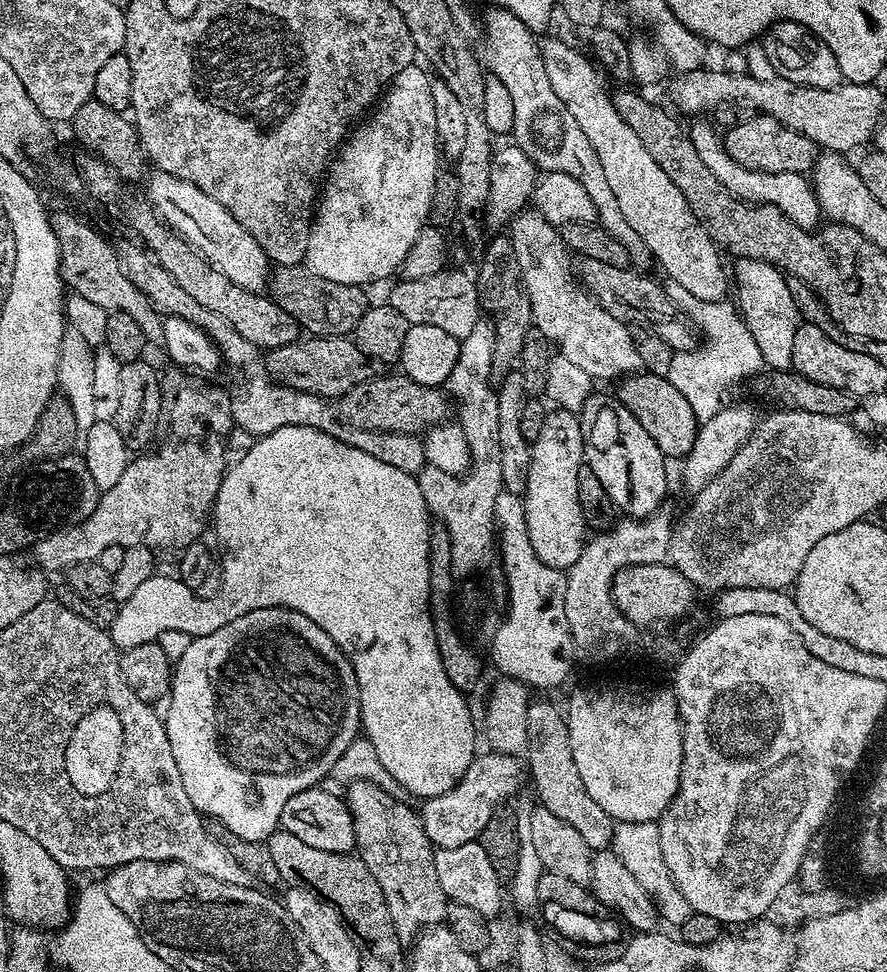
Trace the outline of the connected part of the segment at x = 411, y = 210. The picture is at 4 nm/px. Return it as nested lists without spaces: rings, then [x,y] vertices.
[[[416,62],[406,66],[406,70],[398,70],[371,115],[359,125],[361,128],[357,132],[355,129],[341,143],[335,153],[318,196],[318,207],[304,255],[304,264],[318,274],[318,278],[369,286],[375,280],[395,277],[395,272],[410,254],[410,246],[414,246],[418,234],[428,224],[430,198],[438,173],[438,141],[432,97],[433,77],[425,72]]]

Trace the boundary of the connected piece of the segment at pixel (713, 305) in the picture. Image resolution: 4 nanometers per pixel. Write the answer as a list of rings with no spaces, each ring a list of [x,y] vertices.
[[[668,280],[665,288],[674,304],[686,314],[702,337],[701,344],[692,350],[673,353],[667,378],[685,395],[696,418],[703,422],[718,414],[729,401],[731,390],[742,379],[750,378],[760,368],[763,369],[765,363],[748,326],[731,301],[706,302],[694,297],[673,280]]]

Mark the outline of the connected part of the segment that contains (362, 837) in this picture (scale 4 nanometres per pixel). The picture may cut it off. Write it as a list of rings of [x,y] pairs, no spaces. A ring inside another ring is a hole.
[[[355,780],[347,785],[346,792],[346,803],[354,818],[355,851],[366,862],[370,874],[378,878],[401,941],[411,941],[425,928],[443,925],[450,901],[438,880],[436,852],[419,811],[408,802],[396,800],[373,780]]]

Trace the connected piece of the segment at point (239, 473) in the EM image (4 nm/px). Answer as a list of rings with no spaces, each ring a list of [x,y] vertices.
[[[282,426],[282,430],[274,430],[269,436],[259,437],[241,456],[244,457],[233,468],[231,465],[225,471],[224,481],[216,495],[216,505],[212,507],[212,515],[210,517],[214,528],[216,524],[216,536],[220,539],[221,546],[224,547],[224,577],[220,580],[220,589],[217,590],[216,597],[213,600],[204,600],[201,604],[196,604],[193,607],[191,606],[190,610],[186,610],[188,638],[214,634],[214,630],[222,630],[222,626],[230,626],[230,622],[234,622],[234,618],[242,618],[242,614],[250,614],[250,610],[258,610],[259,608],[289,608],[298,614],[306,614],[306,618],[310,618],[310,622],[322,626],[322,630],[326,630],[326,634],[330,634],[330,638],[334,638],[334,642],[338,647],[351,659],[354,666],[354,674],[358,678],[358,690],[360,691],[360,722],[362,732],[367,740],[374,742],[374,751],[378,754],[378,758],[381,759],[382,766],[386,766],[386,770],[390,770],[390,774],[394,774],[394,778],[404,788],[405,793],[412,795],[413,792],[414,795],[420,796],[419,798],[446,794],[446,790],[450,790],[463,778],[470,766],[470,762],[478,754],[478,747],[476,748],[478,724],[477,721],[476,724],[472,721],[472,712],[468,709],[467,702],[464,701],[467,700],[465,693],[457,690],[454,682],[450,682],[450,677],[446,675],[446,666],[442,666],[442,654],[438,654],[438,642],[434,638],[434,622],[432,621],[432,607],[430,606],[430,562],[428,561],[430,542],[428,541],[427,533],[430,527],[430,513],[426,506],[426,498],[422,498],[419,479],[411,472],[403,472],[395,466],[389,466],[387,462],[381,462],[379,458],[374,458],[362,450],[354,450],[354,446],[350,446],[346,442],[338,442],[338,438],[334,438],[322,430],[314,430],[310,426]]]

